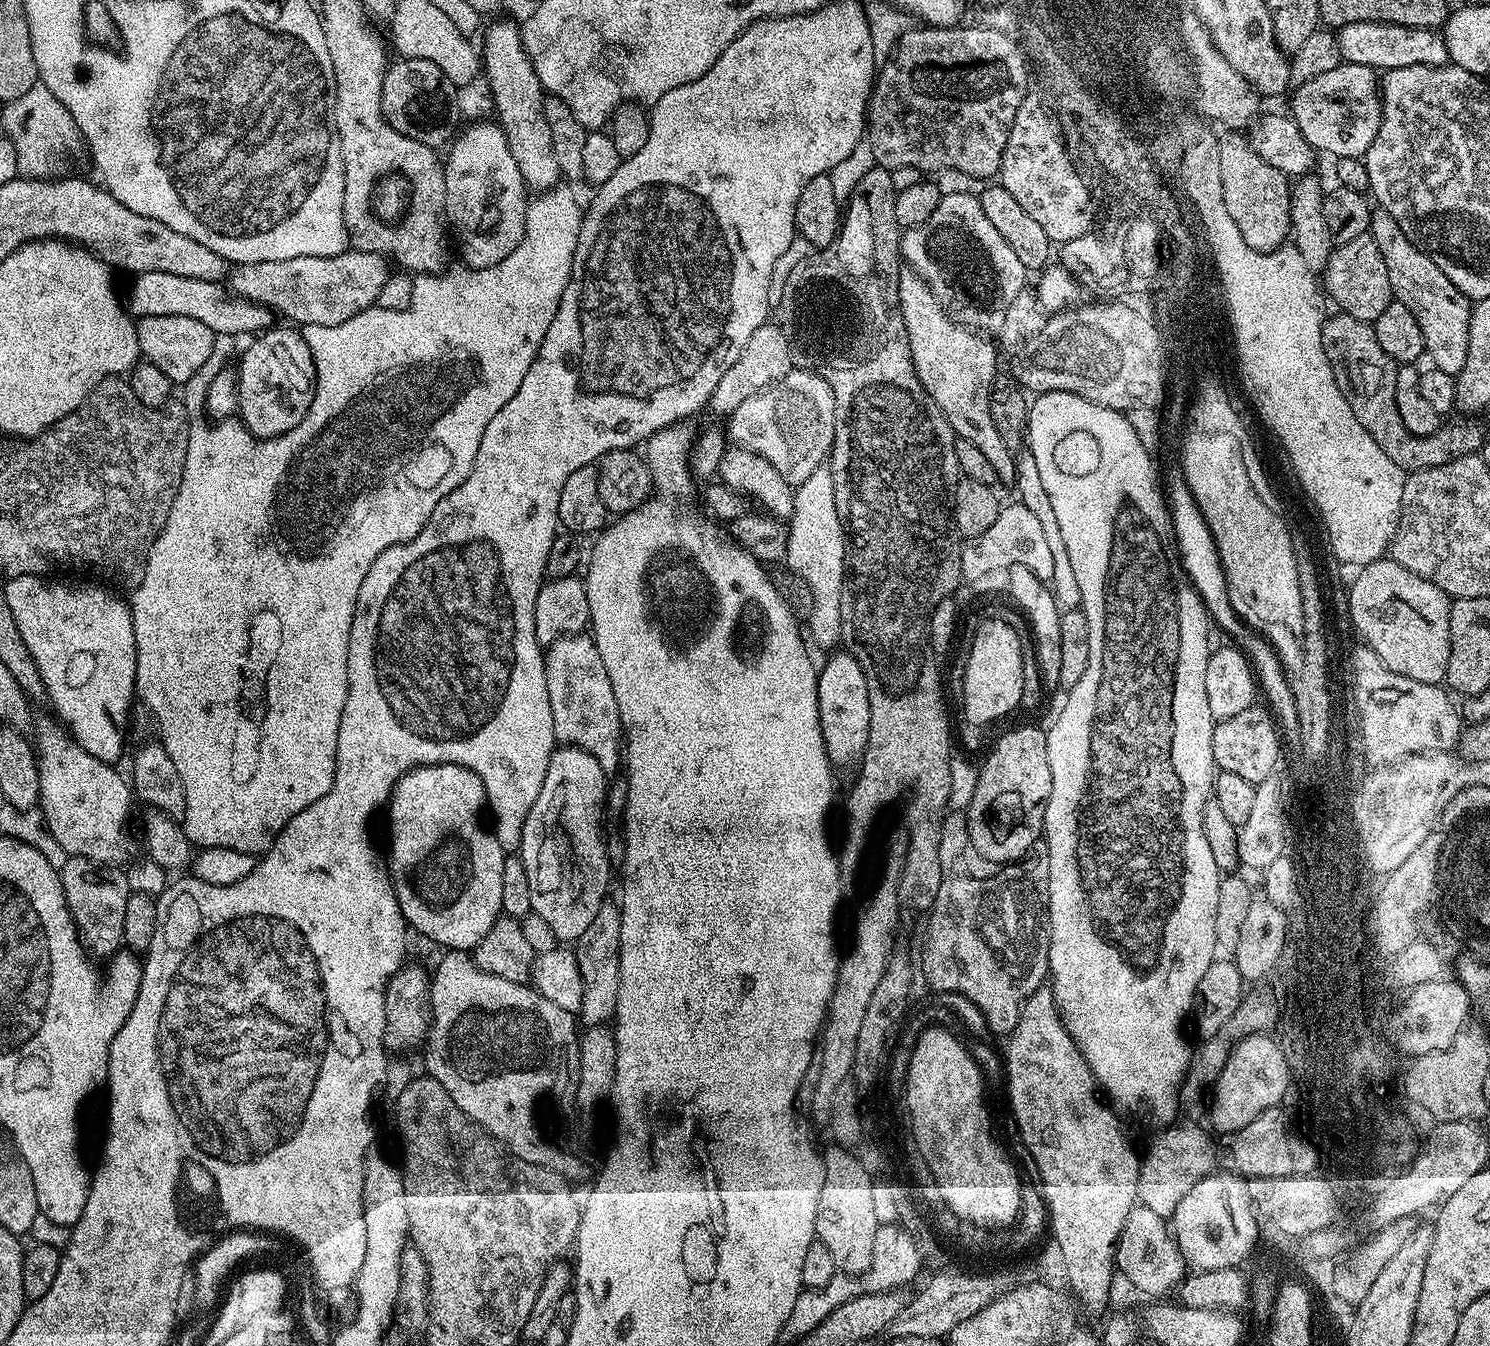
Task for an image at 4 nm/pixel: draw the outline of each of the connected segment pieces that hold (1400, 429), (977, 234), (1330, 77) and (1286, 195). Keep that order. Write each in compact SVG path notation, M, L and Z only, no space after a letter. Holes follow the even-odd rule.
M1329 315L1322 326L1322 346L1326 350L1326 358L1332 364L1332 373L1338 382L1340 393L1346 398L1346 402L1350 402L1350 410L1354 410L1354 418L1358 418L1370 438L1378 442L1382 454L1386 454L1386 458L1390 458L1390 462L1394 462L1406 474L1423 468L1442 466L1445 460L1455 460L1457 456L1473 455L1474 448L1464 441L1463 434L1456 428L1449 432L1441 430L1429 436L1410 434L1410 430L1406 430L1406 425L1398 414L1398 402L1394 402L1394 382L1398 365L1390 358L1390 354L1386 354L1386 350L1382 350L1382 346L1378 346L1375 327L1369 321L1353 316L1335 315Z
M952 192L941 195L938 210L918 226L907 229L900 237L900 254L907 267L913 268L930 286L938 302L953 320L967 324L985 334L996 334L1006 319L1011 302L1018 294L1025 291L1024 276L1026 269L1022 266L1018 254L1010 250L1010 242L1002 238L994 222L986 218L979 195L971 196L968 192Z
M1342 62L1334 70L1326 70L1326 74L1318 74L1318 78L1299 85L1295 91L1291 93L1290 115L1317 153L1329 152L1332 158L1363 157L1380 125L1380 89L1373 69Z
M1244 134L1223 137L1218 150L1218 162L1222 174L1222 198L1234 226L1242 230L1242 238L1254 250L1272 252L1289 239L1292 232L1291 194L1289 177L1284 176L1266 158L1256 153L1251 139ZM1286 239L1286 240L1284 240Z

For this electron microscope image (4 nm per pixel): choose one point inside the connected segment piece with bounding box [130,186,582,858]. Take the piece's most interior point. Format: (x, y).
(242, 620)

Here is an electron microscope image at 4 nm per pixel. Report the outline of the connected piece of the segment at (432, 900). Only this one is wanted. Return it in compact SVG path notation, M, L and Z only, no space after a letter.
M425 764L412 769L405 776L401 776L395 788L392 789L391 797L386 805L388 812L388 852L386 848L386 863L388 875L392 877L392 885L398 898L398 906L402 910L405 921L413 933L421 932L428 940L441 944L444 950L474 950L482 938L486 938L490 926L502 915L502 866L504 865L505 850L500 845L491 831L484 832L484 824L480 821L480 815L485 815L486 801L484 798L484 783L478 774L474 774L468 768L457 764Z

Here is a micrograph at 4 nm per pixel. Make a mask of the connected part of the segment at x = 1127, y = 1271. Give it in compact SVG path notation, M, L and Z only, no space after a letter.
M1143 1206L1132 1208L1128 1220L1120 1229L1115 1265L1121 1277L1124 1275L1134 1287L1141 1288L1148 1296L1160 1296L1172 1287L1173 1291L1186 1276L1185 1258L1176 1245L1165 1217Z

